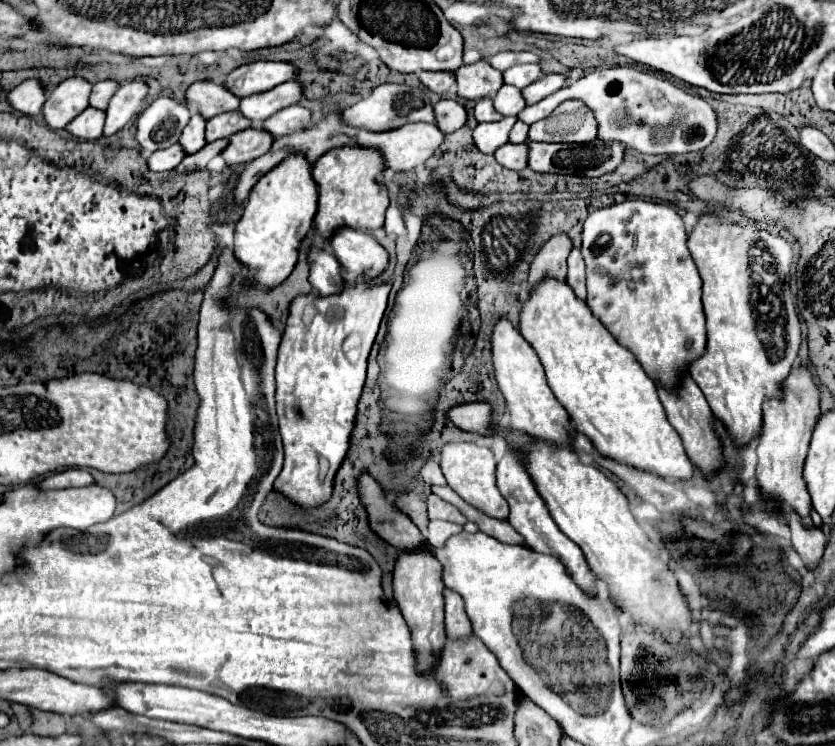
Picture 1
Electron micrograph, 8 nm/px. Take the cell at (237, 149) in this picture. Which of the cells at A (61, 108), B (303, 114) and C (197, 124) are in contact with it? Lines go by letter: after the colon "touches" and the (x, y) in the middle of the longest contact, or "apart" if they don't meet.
A: apart
B: touches (267, 131)
C: apart

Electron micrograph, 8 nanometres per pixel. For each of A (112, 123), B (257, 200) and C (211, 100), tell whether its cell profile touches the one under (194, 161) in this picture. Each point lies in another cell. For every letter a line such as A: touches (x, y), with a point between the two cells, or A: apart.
A: apart
B: apart
C: apart

